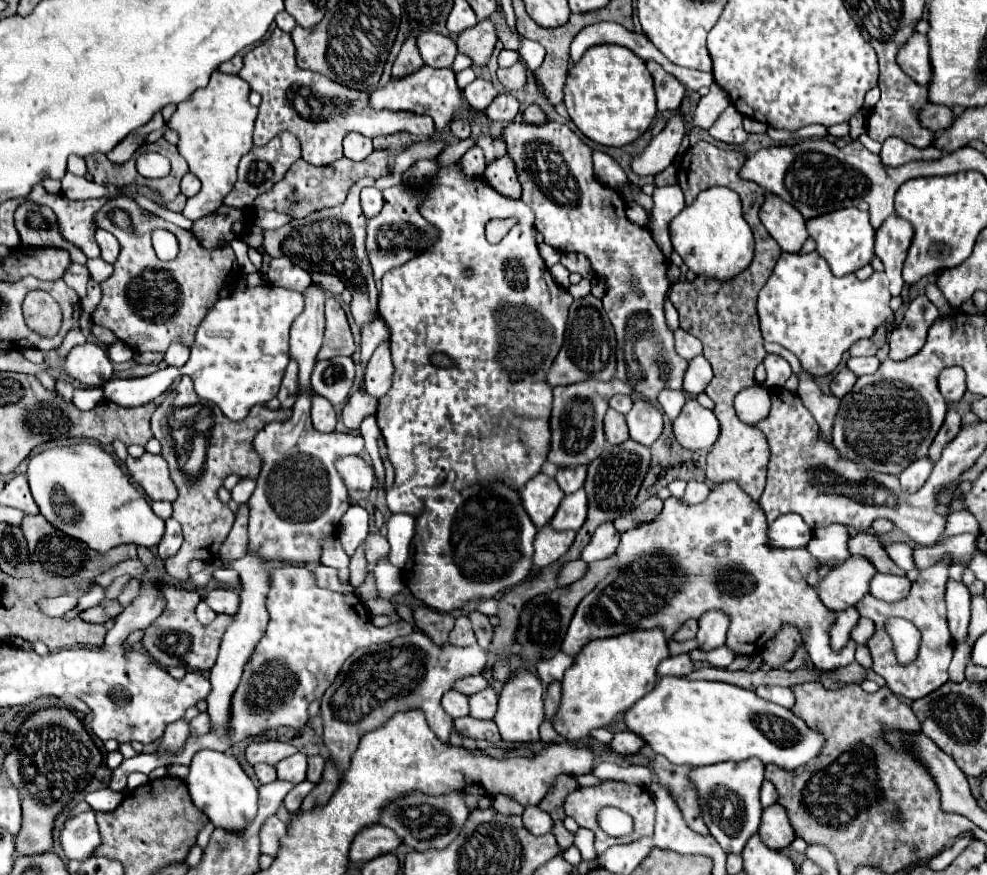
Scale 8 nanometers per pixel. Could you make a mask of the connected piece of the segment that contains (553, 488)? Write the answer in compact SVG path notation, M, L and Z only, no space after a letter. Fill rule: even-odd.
M539 473L535 479L531 479L521 489L523 507L527 509L531 521L537 525L537 529L547 525L553 519L563 497L565 497L565 493L559 489L557 481L543 473Z

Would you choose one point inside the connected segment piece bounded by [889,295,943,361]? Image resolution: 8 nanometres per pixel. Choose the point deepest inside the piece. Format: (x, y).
(908, 338)

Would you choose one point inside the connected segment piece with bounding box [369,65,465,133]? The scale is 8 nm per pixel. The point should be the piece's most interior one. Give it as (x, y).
(434, 92)

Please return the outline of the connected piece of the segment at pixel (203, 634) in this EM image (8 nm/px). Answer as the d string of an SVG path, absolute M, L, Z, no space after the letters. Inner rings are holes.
M163 585L161 595L165 597L165 609L145 629L145 637L141 641L143 647L161 667L183 665L187 667L187 671L209 671L217 661L219 643L227 629L227 623L231 623L231 617L217 615L211 625L199 625L199 621L195 619L195 603L199 603L201 597L195 591L181 591L181 589ZM187 651L189 651L189 663L187 663Z

